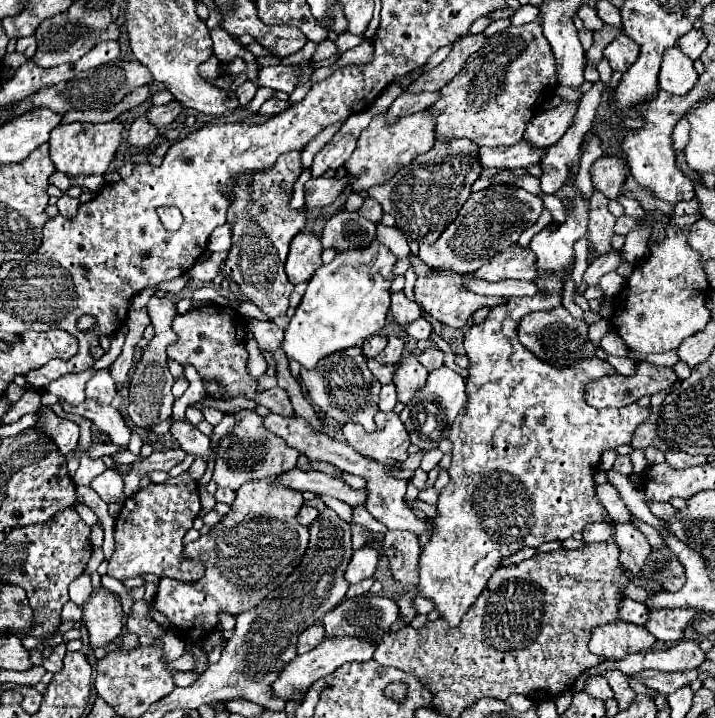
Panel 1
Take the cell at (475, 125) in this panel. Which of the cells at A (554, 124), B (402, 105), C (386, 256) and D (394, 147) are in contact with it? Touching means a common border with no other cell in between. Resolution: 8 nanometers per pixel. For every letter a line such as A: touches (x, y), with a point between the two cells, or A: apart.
A: touches (527, 126)
B: touches (438, 99)
C: apart
D: touches (435, 120)

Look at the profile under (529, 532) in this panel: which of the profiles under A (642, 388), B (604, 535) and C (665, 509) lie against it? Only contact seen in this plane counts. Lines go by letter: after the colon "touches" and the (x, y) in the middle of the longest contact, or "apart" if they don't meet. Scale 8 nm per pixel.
A: touches (598, 407)
B: touches (591, 522)
C: apart

